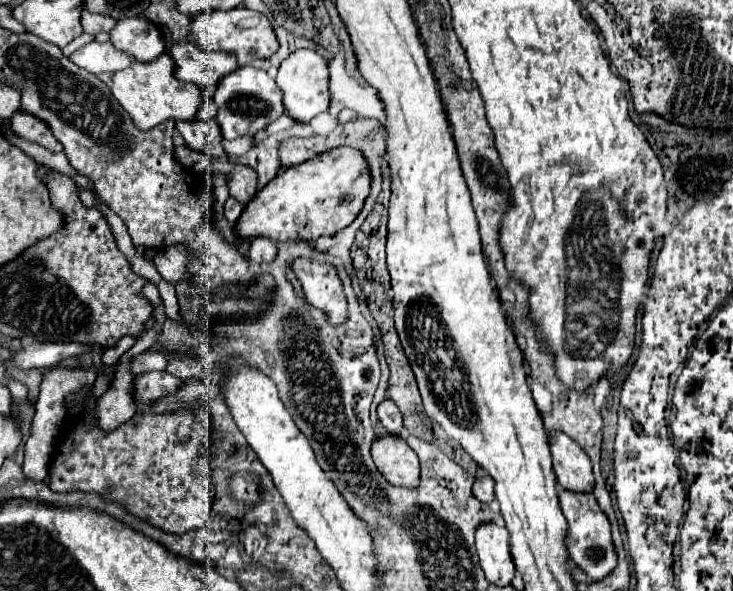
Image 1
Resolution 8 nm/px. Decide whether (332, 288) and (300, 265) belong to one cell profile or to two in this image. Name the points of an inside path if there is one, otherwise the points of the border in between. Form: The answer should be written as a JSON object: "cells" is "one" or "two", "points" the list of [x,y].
{"cells":"one","points":[[329,280],[319,284],[300,274]]}

